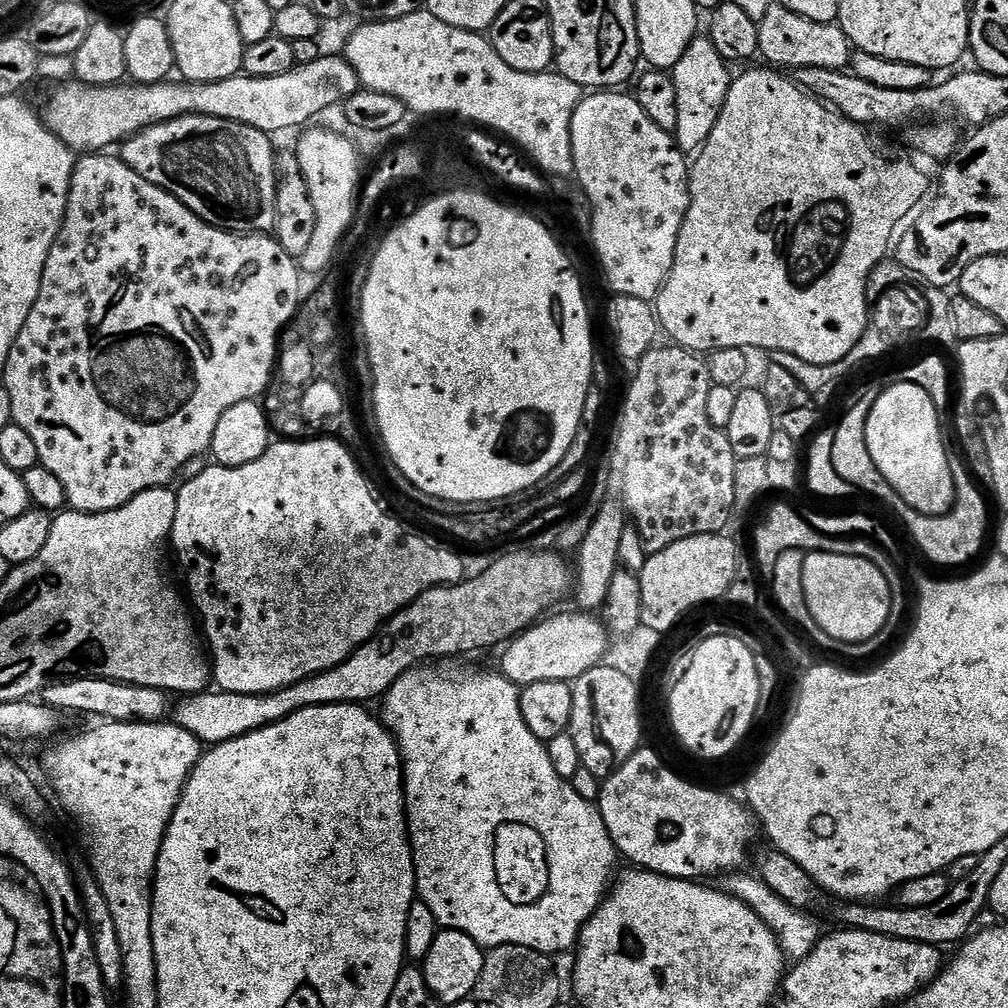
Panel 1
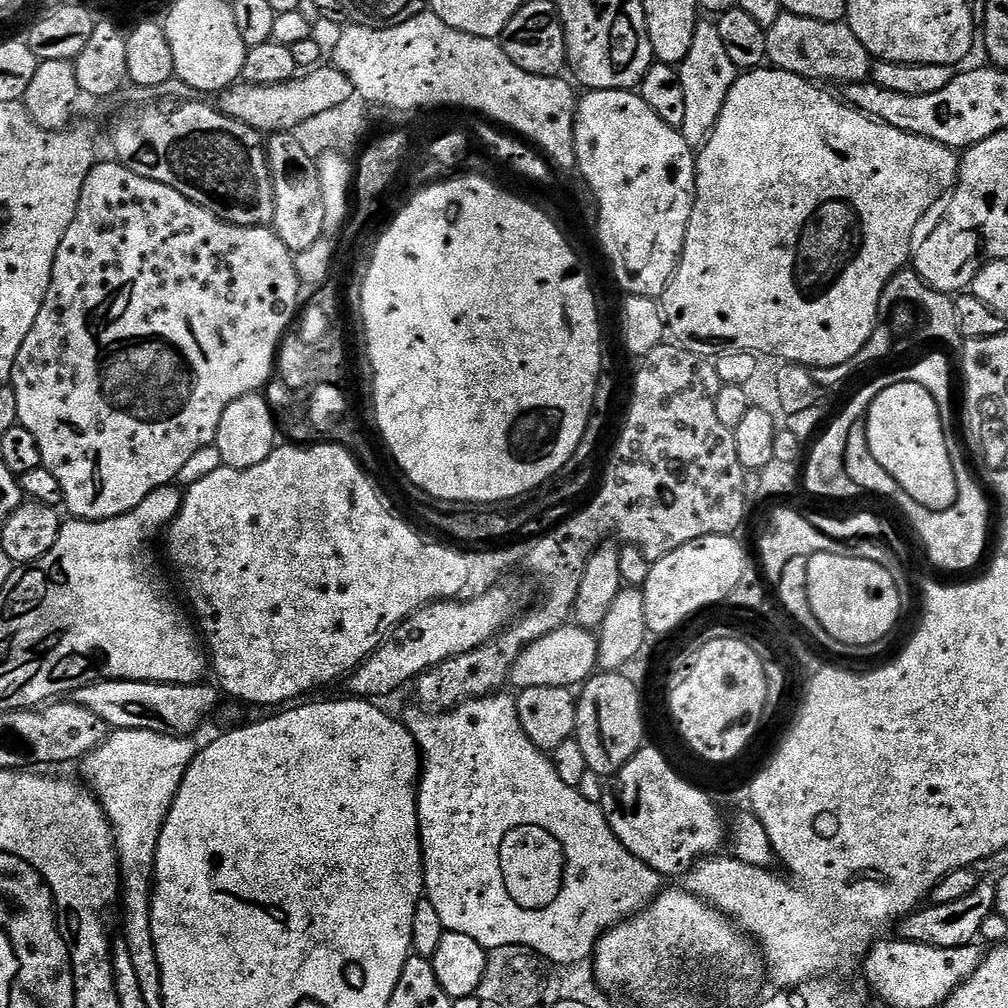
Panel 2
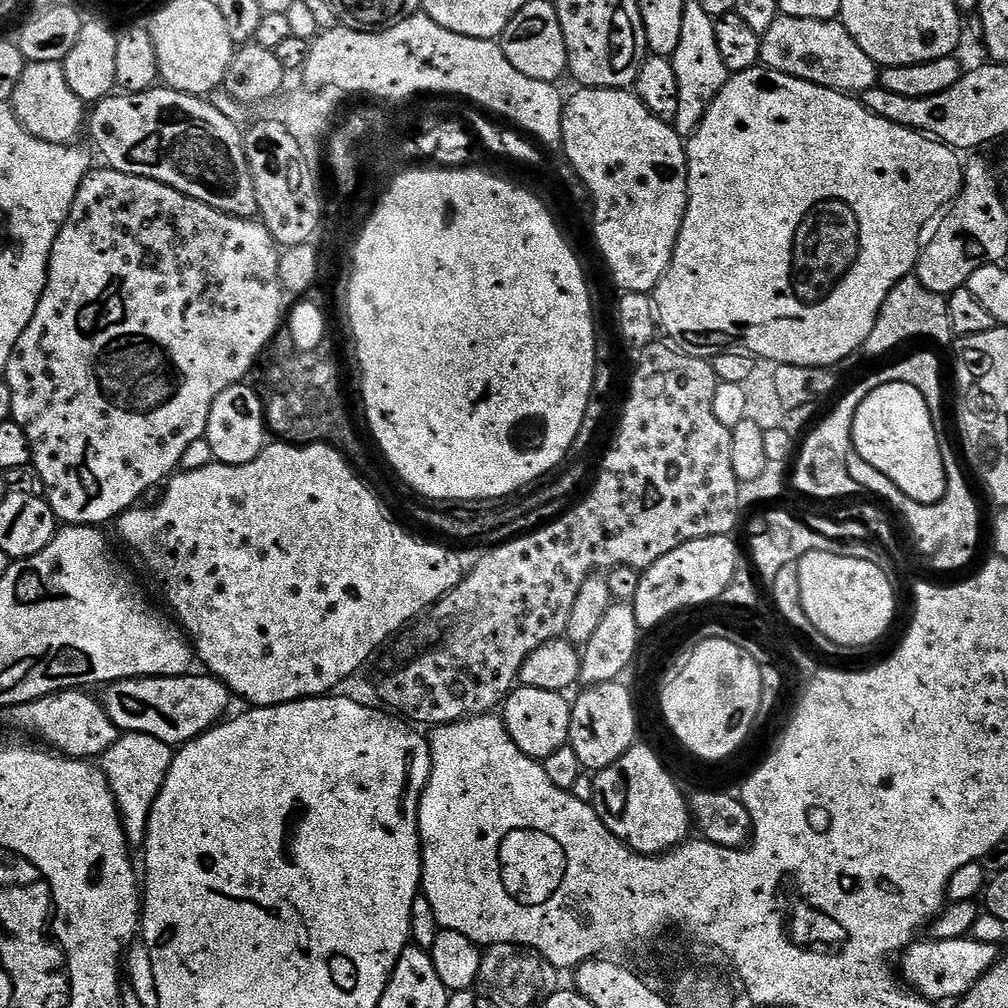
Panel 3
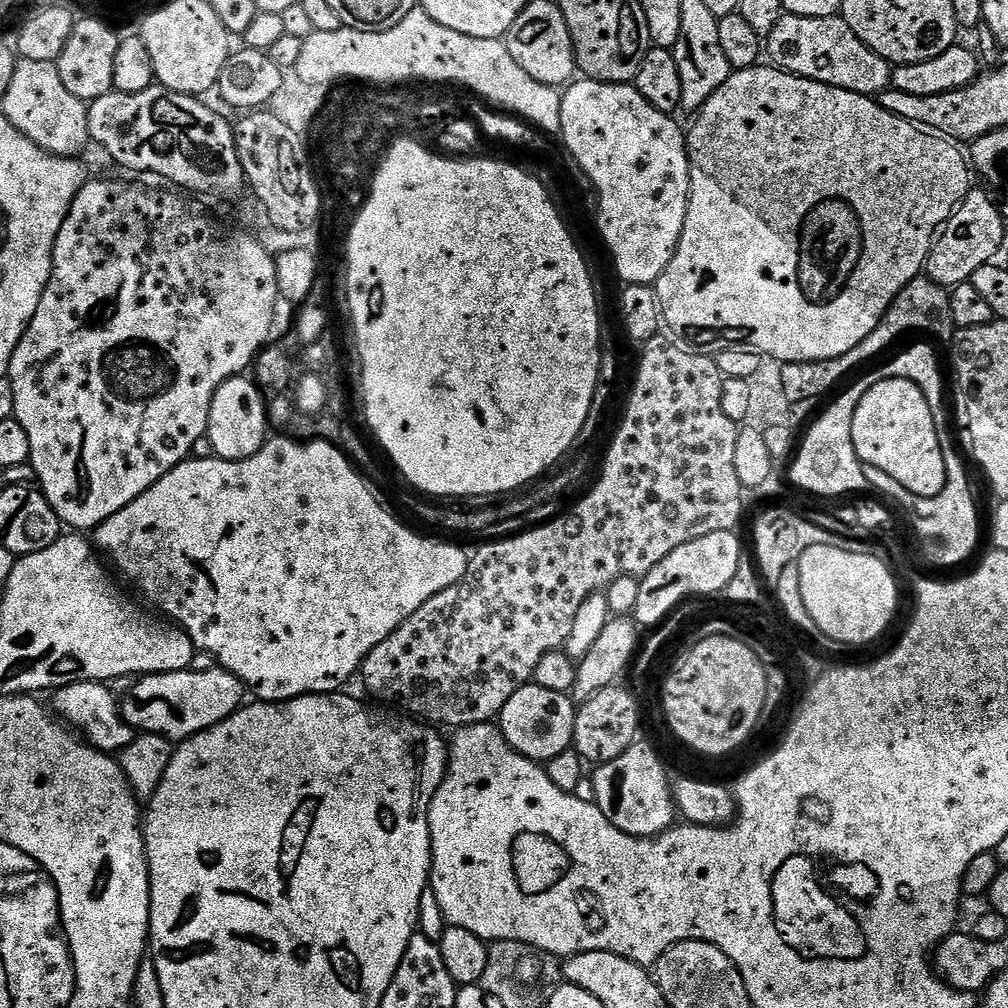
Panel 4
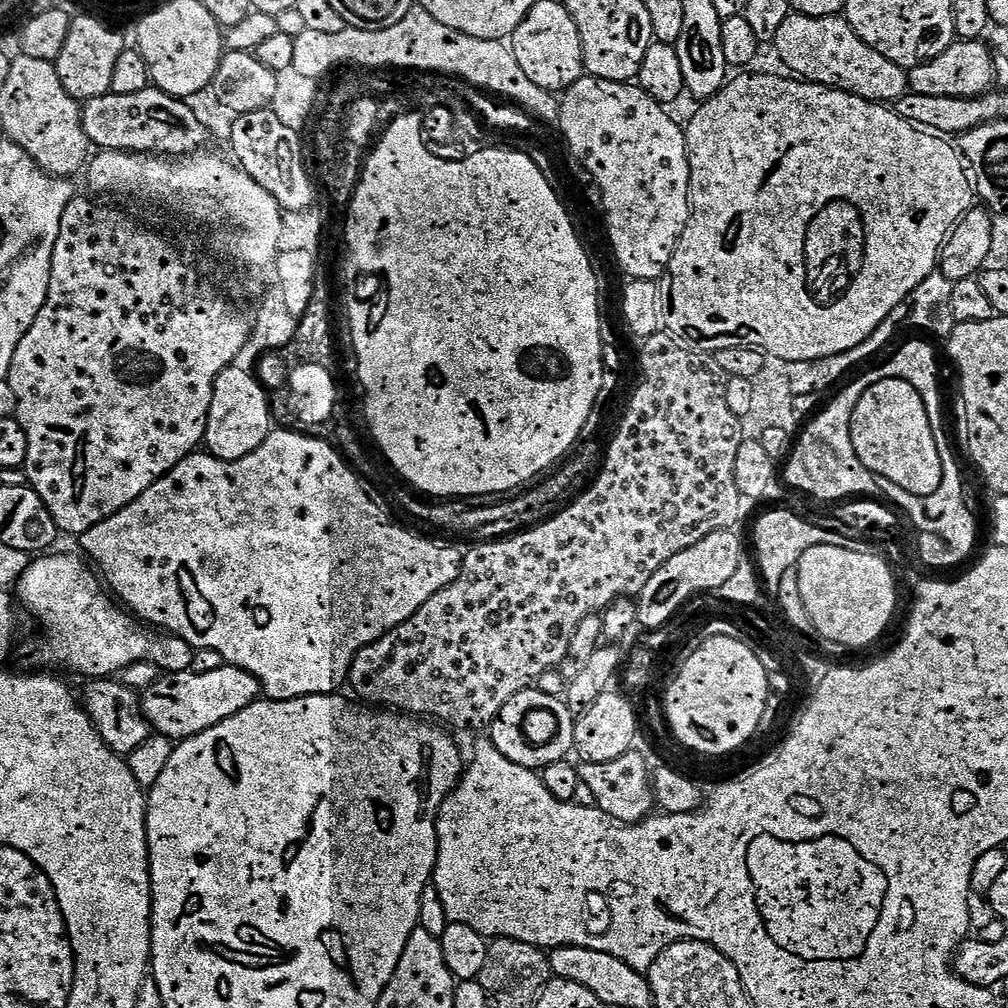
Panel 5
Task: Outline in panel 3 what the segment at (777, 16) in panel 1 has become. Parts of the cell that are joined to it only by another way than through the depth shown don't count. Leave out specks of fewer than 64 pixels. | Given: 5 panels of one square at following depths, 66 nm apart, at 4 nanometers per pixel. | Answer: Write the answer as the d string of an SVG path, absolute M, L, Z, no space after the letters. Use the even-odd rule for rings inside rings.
M801 17L798 21L798 31L790 28L786 32L784 54L786 58L778 64L779 71L809 80L823 88L835 92L861 94L868 92L878 84L878 65L876 61L862 50L862 46L848 32L839 19L811 20Z

